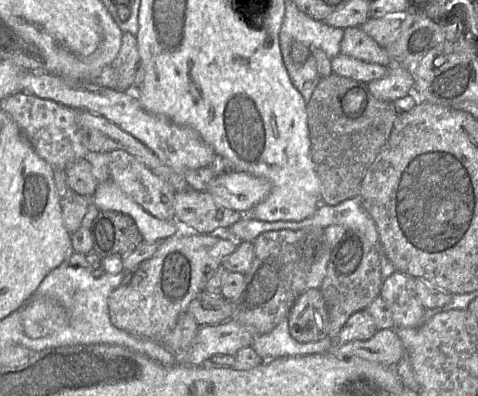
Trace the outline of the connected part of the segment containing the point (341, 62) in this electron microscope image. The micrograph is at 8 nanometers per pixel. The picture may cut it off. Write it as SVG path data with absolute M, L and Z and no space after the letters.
M342 53L331 59L332 72L355 81L369 83L386 75L388 67L365 62Z

